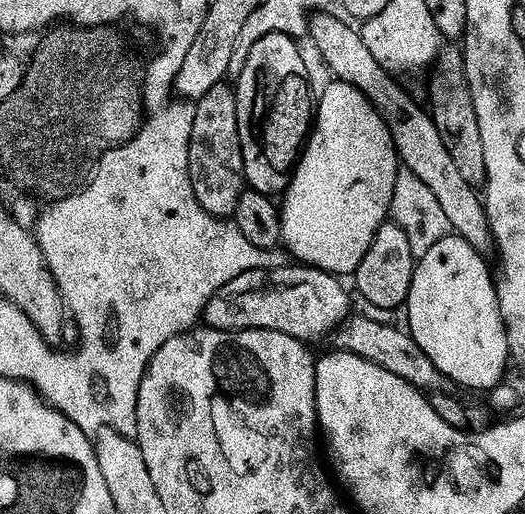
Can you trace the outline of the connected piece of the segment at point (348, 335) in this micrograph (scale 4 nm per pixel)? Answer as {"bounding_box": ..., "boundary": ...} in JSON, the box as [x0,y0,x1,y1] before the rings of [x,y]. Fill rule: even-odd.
{"bounding_box":[335,314,451,393],"boundary":[[[350,314],[341,323],[335,332],[336,346],[342,351],[350,351],[383,369],[387,373],[395,373],[395,377],[403,377],[411,386],[422,393],[434,391],[449,391],[451,381],[439,369],[435,369],[435,361],[415,345],[415,341],[409,335],[408,330],[392,327],[389,323],[380,323],[369,315]]]}

